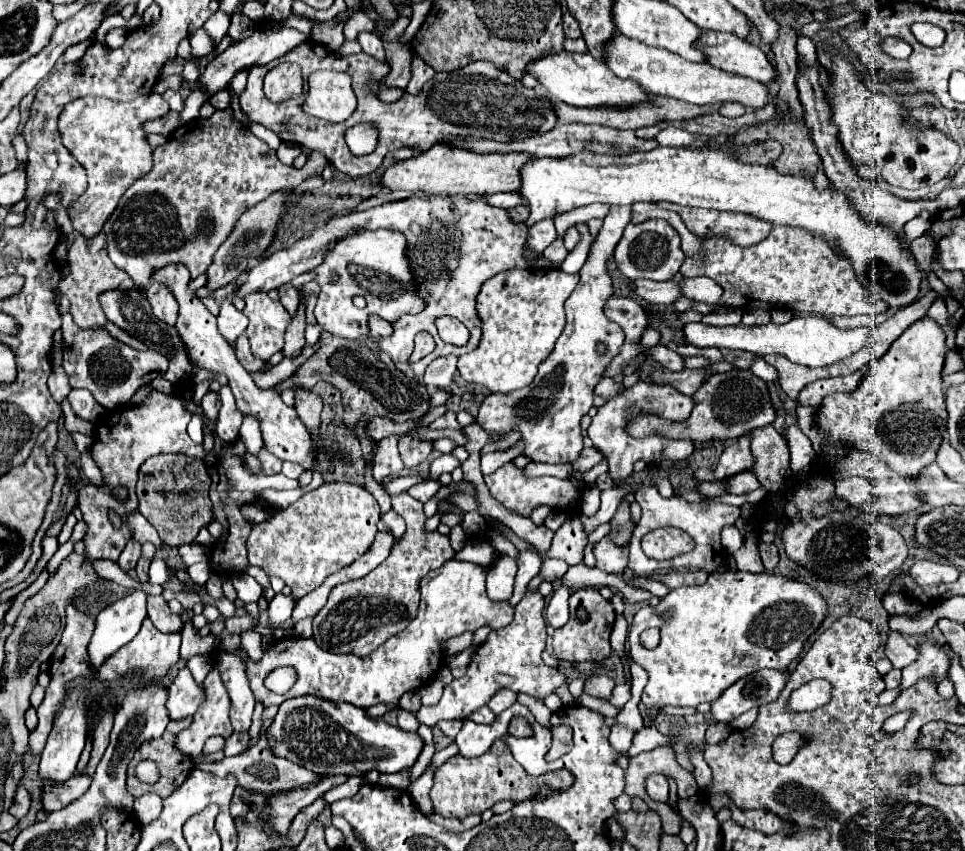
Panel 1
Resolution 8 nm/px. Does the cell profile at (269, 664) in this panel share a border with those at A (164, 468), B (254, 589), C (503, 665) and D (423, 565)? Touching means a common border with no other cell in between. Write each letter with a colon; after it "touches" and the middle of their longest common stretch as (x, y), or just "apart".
A: apart
B: apart
C: touches (507, 624)
D: touches (392, 635)

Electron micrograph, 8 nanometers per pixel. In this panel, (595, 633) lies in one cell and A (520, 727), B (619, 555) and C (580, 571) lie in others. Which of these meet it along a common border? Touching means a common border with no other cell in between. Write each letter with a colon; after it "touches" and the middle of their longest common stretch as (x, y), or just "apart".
A: apart
B: apart
C: touches (584, 587)

